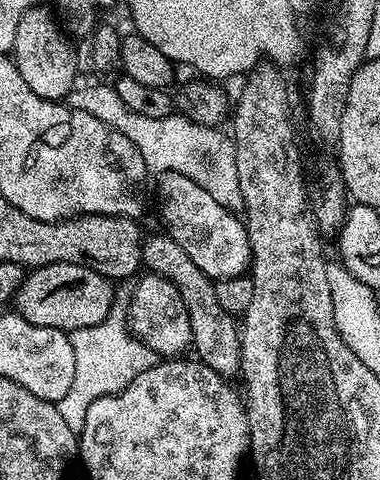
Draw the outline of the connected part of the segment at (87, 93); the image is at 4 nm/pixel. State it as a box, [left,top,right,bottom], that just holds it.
[66,83,243,213]

